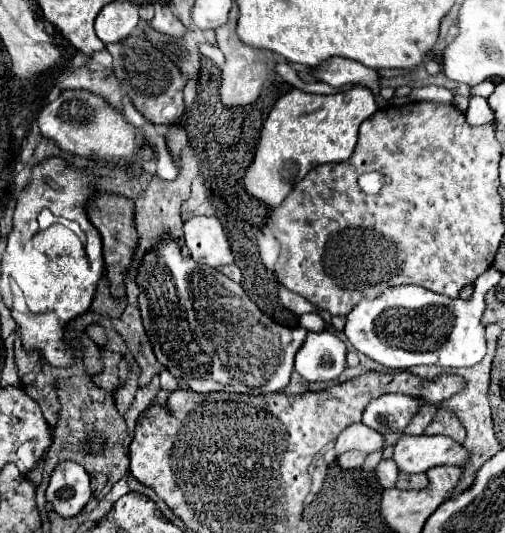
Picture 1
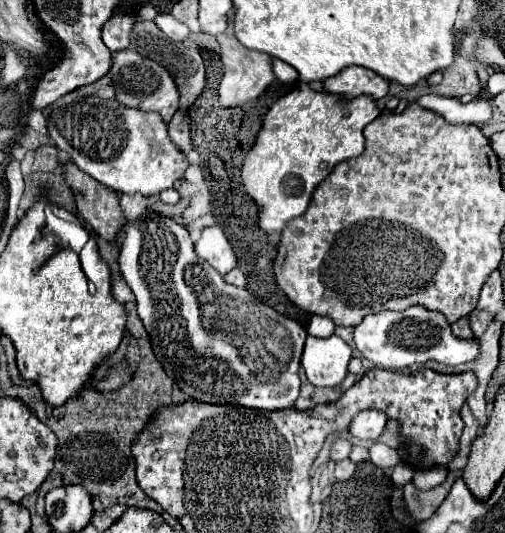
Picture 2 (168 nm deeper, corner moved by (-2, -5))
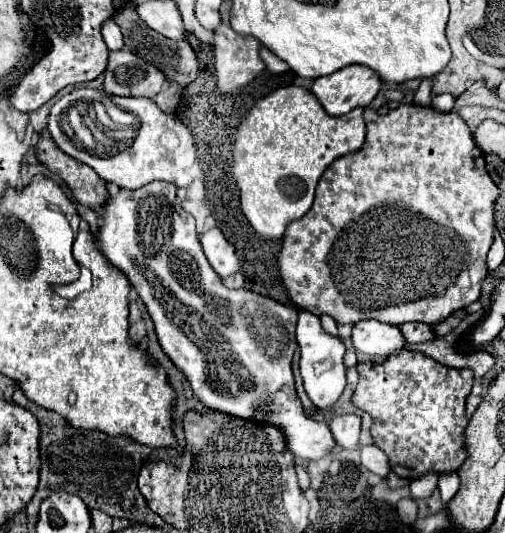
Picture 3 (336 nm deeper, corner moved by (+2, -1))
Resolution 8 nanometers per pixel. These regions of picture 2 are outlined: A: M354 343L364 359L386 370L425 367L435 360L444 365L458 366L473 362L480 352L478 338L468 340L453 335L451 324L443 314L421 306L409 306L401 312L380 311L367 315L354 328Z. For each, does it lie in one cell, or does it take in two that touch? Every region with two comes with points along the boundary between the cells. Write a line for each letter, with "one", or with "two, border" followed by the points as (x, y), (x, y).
A: one

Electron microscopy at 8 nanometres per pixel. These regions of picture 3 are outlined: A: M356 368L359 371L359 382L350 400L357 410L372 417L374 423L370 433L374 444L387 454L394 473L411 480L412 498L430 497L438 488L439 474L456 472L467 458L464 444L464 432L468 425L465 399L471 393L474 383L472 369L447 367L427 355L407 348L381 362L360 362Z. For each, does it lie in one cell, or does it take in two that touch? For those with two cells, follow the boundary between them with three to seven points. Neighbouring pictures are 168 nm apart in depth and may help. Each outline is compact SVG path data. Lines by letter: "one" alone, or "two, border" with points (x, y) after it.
A: two, border (438, 474), (432, 470), (427, 470), (411, 480)

